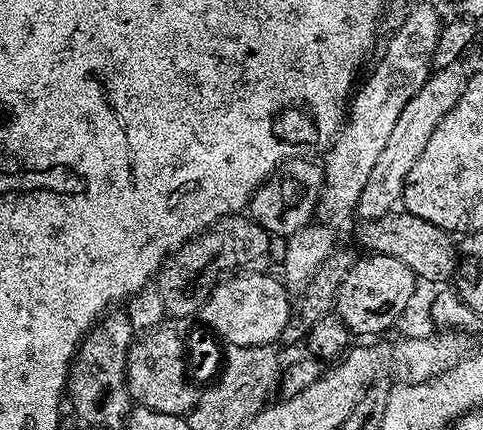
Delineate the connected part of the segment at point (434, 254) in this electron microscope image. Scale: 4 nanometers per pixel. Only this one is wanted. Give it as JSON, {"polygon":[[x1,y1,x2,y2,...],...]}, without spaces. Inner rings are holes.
{"polygon":[[406,212,387,214,376,222,360,225,359,242,368,255,389,256,389,260,401,260,405,268,415,273,416,279,427,282,447,282,456,277,459,269,457,242,446,230,437,228,425,220]]}

